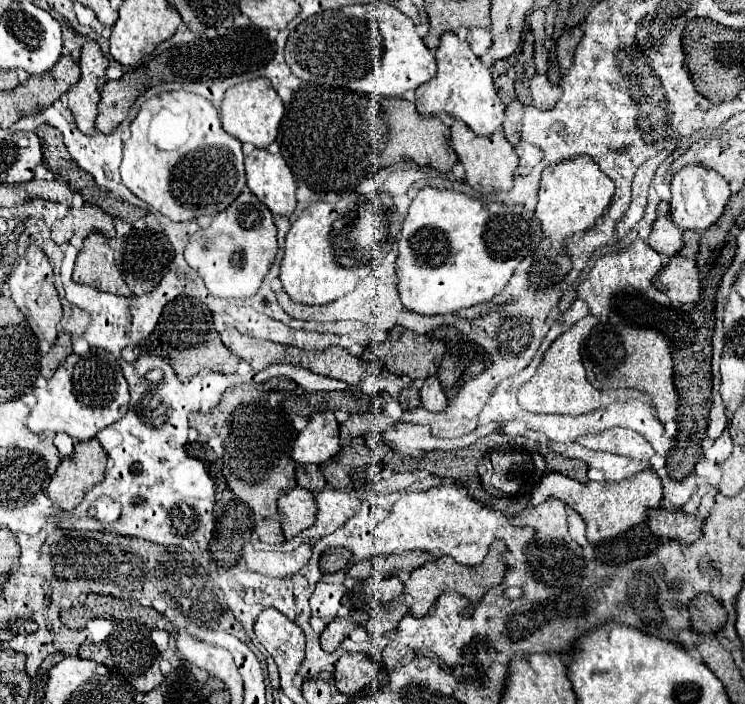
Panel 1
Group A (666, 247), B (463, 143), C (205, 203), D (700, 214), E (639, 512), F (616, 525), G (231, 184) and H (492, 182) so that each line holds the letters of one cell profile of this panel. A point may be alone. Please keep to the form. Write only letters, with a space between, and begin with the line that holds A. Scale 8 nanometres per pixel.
A
B H
C G
D
E F

